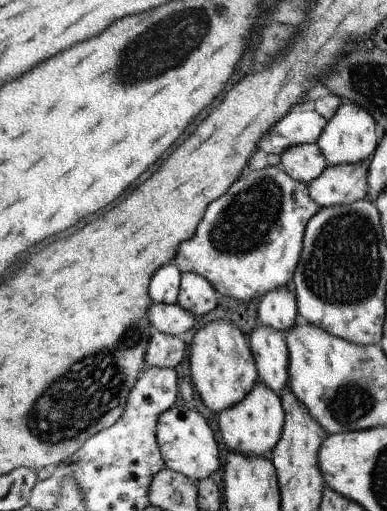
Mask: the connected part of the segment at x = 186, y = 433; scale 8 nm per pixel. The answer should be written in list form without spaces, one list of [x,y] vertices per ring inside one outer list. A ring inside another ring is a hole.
[[[181,402],[162,413],[158,423],[157,436],[159,449],[162,450],[166,467],[186,474],[187,477],[194,478],[195,481],[213,475],[221,465],[219,447],[217,447],[217,441],[213,437],[211,427],[197,411],[191,411],[191,405]]]

